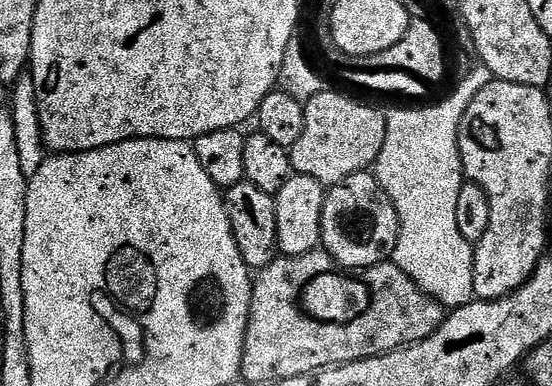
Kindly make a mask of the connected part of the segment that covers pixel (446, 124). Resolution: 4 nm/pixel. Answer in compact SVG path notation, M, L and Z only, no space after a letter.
M475 65L475 68L459 83L459 88L448 99L435 103L432 107L415 105L412 111L395 111L386 116L387 132L385 145L373 164L373 174L378 179L381 189L391 198L395 212L399 214L399 236L395 246L393 262L400 267L431 299L436 299L444 309L463 307L475 299L473 289L473 265L477 261L476 248L457 229L457 197L461 194L465 182L463 162L459 152L459 126L465 117L465 109L493 82L489 68Z

